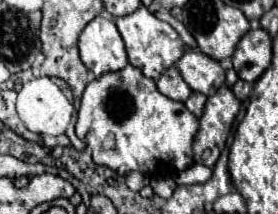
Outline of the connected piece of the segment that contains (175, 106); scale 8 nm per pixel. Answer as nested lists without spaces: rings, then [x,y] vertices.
[[[126,65],[124,69],[120,69],[120,71],[116,71],[116,73],[100,75],[100,77],[96,77],[92,83],[88,83],[86,89],[84,89],[84,95],[82,95],[82,105],[80,105],[78,121],[76,121],[76,135],[78,135],[80,141],[84,141],[84,143],[92,149],[92,159],[94,159],[94,163],[96,163],[96,165],[110,167],[110,169],[114,169],[114,171],[120,173],[120,175],[124,175],[124,173],[128,173],[128,171],[140,171],[140,173],[144,173],[144,175],[148,175],[148,177],[154,177],[154,175],[174,175],[174,173],[178,173],[178,171],[188,169],[188,167],[192,165],[192,139],[194,139],[196,131],[198,131],[198,119],[184,107],[184,103],[172,101],[172,99],[164,97],[164,95],[156,89],[156,83],[154,83],[152,79],[144,77],[144,75],[140,73],[140,69],[136,69],[136,67],[132,67],[132,65]]]

